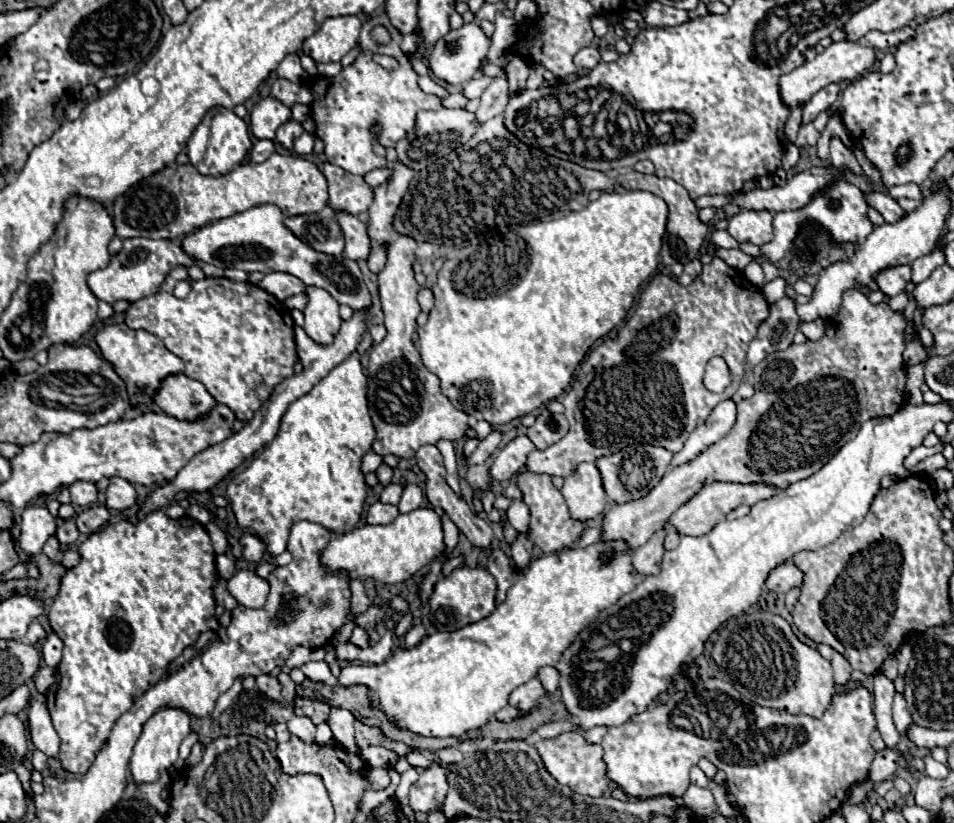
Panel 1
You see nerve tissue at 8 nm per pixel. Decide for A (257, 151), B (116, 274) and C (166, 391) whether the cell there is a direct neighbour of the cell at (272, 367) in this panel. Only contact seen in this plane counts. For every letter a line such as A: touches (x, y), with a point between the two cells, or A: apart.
A: apart
B: touches (160, 286)
C: touches (202, 385)

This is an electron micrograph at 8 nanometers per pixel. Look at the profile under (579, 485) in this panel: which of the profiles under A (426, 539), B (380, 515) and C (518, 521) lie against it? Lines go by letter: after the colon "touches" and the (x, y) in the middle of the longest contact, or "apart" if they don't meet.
A: apart
B: apart
C: apart

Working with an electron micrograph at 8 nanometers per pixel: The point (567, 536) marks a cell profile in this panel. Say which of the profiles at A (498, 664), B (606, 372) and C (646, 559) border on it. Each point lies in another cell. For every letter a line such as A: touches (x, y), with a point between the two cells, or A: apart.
A: touches (557, 552)
B: touches (538, 473)
C: apart

